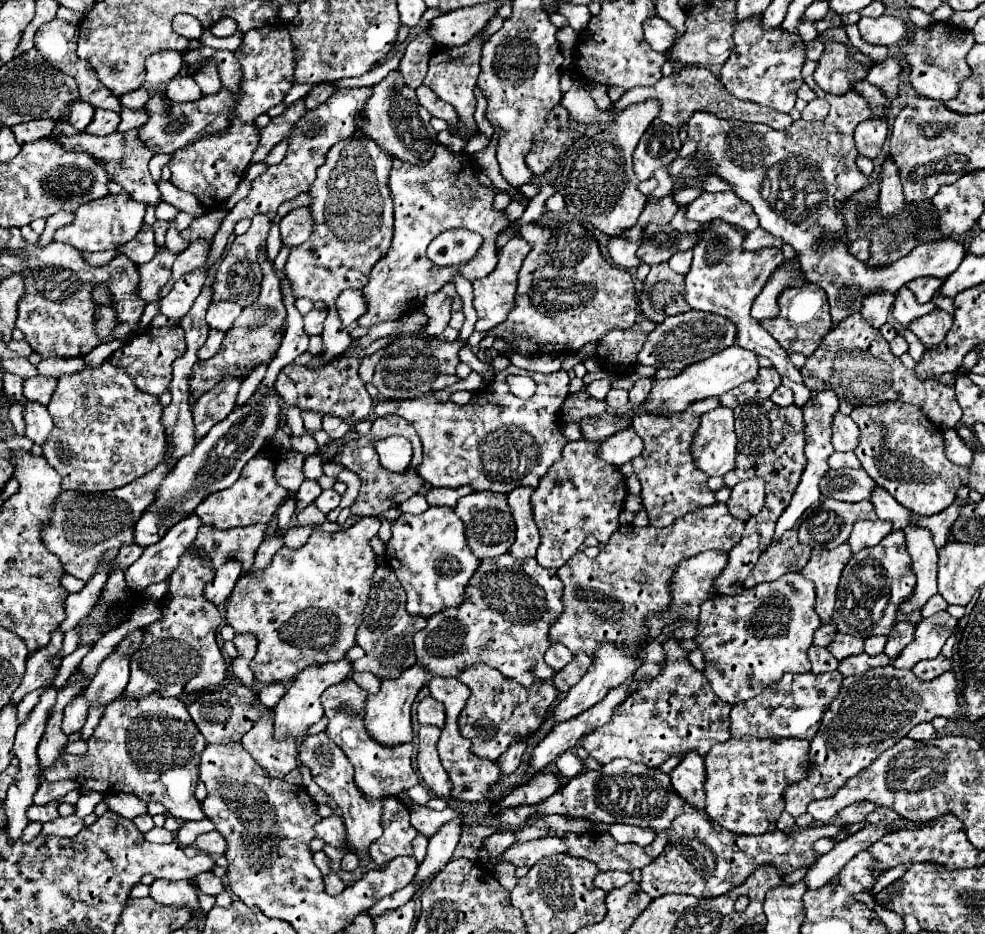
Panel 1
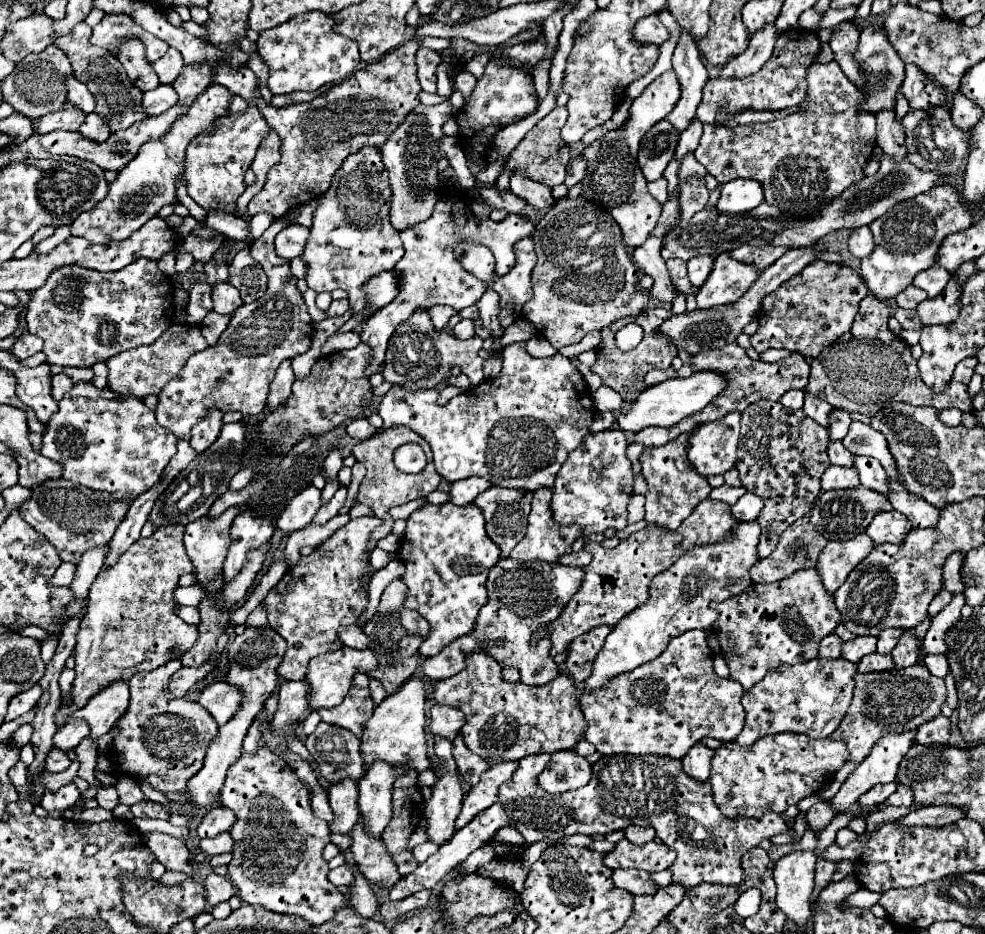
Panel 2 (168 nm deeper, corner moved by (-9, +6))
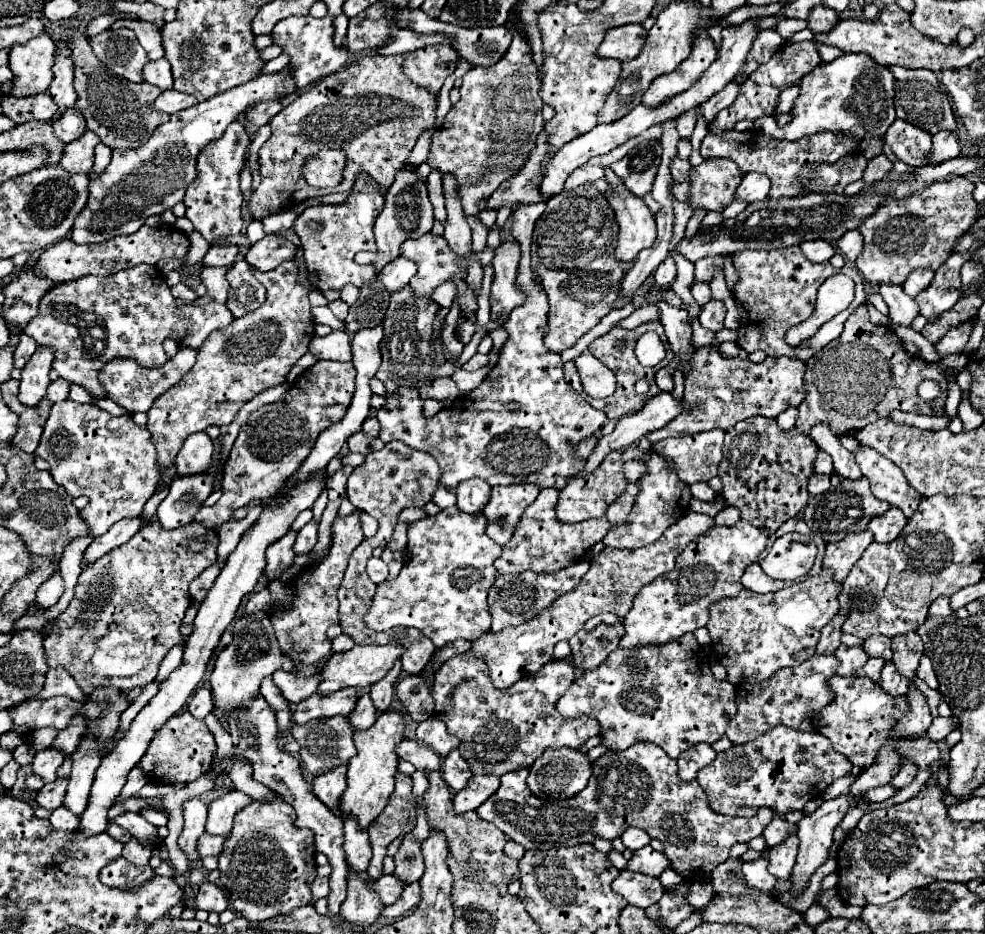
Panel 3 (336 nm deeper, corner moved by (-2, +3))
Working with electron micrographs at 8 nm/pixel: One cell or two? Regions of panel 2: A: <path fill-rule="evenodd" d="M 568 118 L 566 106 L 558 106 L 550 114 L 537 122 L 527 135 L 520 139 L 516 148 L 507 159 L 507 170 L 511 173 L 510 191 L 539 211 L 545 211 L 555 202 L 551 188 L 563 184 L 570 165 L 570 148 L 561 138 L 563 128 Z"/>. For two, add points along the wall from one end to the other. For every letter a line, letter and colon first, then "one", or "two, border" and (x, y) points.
A: two, border (511, 173), (515, 172), (530, 180), (538, 181), (550, 189)

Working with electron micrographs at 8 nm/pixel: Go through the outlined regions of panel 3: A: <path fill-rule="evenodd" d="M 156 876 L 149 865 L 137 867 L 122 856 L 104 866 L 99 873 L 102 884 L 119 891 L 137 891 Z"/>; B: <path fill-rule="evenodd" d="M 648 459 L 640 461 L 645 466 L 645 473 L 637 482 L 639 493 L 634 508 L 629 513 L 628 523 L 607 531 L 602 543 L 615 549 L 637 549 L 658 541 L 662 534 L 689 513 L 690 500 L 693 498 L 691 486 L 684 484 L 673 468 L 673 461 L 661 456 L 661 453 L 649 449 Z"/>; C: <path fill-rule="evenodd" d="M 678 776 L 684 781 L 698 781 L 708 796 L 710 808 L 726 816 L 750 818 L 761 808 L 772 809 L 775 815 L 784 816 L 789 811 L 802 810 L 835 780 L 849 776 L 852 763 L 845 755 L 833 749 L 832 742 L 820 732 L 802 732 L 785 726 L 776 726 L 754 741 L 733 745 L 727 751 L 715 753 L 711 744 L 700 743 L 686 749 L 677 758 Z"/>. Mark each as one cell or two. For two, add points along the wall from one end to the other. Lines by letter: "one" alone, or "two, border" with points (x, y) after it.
A: one
B: one
C: two, border (717, 754), (709, 764), (703, 766), (697, 772), (695, 780)

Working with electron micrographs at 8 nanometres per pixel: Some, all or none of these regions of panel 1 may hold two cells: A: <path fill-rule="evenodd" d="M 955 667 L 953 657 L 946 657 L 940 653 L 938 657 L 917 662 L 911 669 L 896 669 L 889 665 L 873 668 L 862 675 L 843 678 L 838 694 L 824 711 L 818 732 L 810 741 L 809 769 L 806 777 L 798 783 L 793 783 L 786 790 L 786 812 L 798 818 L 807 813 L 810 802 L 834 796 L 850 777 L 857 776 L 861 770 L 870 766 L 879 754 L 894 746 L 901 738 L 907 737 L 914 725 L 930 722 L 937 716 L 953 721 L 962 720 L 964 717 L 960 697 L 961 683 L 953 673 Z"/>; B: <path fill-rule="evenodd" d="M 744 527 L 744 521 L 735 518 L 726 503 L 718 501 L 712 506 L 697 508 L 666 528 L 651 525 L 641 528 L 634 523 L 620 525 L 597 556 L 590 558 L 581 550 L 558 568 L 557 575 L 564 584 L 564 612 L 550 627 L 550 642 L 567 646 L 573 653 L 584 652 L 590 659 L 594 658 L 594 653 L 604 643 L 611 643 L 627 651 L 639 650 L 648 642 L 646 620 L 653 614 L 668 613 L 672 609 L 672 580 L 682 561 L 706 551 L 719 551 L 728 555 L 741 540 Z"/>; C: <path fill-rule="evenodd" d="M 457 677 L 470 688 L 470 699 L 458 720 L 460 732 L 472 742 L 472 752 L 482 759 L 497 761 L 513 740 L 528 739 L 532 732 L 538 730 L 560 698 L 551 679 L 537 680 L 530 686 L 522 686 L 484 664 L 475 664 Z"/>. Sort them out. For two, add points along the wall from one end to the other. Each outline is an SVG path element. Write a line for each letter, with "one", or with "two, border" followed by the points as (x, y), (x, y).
A: two, border (911, 669), (918, 678), (926, 681), (934, 679), (944, 671), (952, 671)
B: one
C: one

